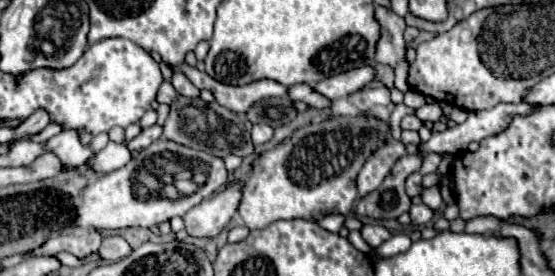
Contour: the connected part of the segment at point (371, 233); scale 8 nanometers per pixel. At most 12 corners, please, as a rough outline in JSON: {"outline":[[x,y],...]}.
{"outline":[[365,225],[363,239],[375,249],[391,237],[383,225]]}

